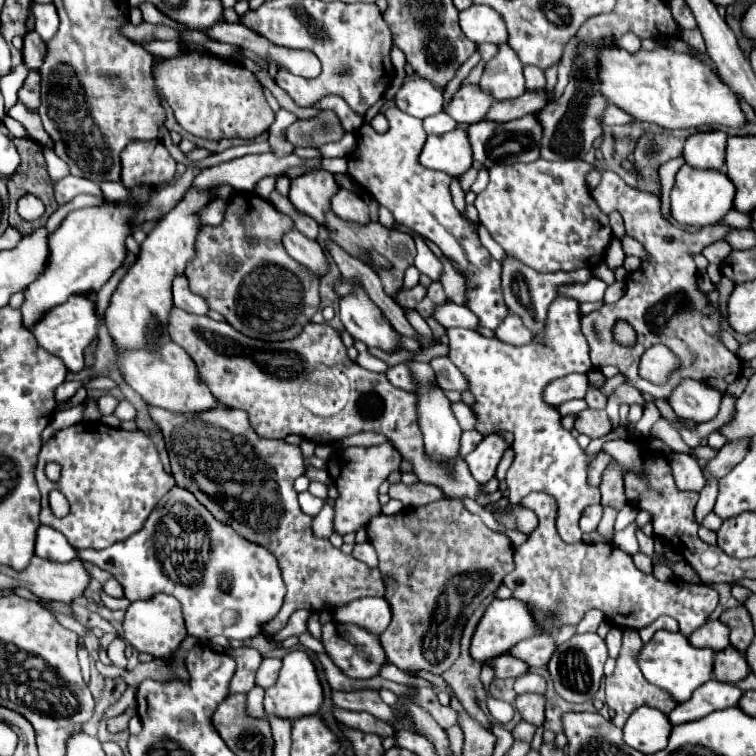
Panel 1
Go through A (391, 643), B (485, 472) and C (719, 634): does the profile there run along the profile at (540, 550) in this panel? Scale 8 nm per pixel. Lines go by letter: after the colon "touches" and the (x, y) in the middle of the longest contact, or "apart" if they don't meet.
A: touches (514, 565)
B: apart
C: touches (697, 628)

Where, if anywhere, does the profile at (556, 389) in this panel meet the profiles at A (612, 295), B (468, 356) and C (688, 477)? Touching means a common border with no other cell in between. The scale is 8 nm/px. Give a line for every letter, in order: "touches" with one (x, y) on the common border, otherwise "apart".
A: apart
B: touches (556, 379)
C: apart

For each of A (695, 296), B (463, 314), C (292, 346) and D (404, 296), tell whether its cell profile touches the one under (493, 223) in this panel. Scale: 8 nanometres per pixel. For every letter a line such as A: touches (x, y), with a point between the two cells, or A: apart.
A: touches (597, 204)
B: apart
C: apart
D: apart

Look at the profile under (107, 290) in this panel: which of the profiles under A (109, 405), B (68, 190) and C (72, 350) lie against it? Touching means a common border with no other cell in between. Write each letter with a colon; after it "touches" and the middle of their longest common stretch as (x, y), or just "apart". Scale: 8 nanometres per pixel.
A: apart
B: apart
C: touches (95, 308)

